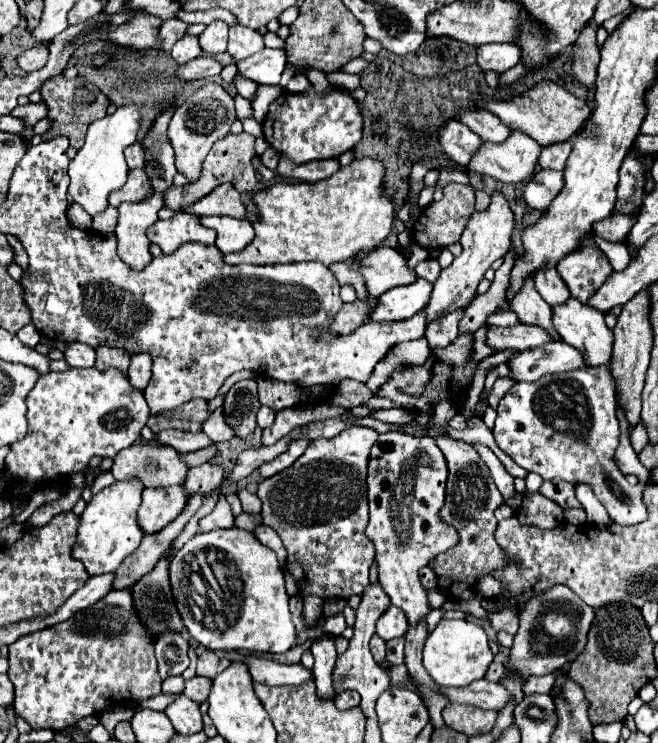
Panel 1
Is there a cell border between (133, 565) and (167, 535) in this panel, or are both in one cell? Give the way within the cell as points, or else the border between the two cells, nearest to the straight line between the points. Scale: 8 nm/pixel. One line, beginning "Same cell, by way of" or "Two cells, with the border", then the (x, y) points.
Same cell, by way of (154, 552)

